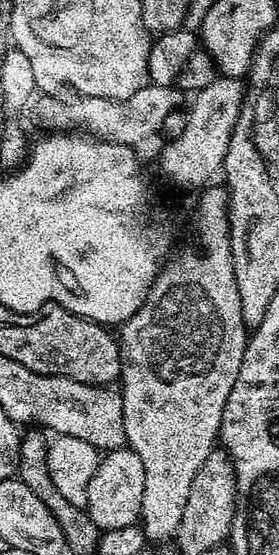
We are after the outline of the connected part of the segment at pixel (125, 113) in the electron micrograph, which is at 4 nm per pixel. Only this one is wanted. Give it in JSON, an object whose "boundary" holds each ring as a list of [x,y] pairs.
{"boundary":[[[147,84],[132,92],[127,98],[104,96],[70,96],[74,98],[46,98],[38,106],[38,118],[44,125],[58,132],[70,132],[81,128],[95,138],[123,142],[137,147],[138,142],[150,138],[166,122],[166,117],[178,106],[179,91],[174,86]]]}

